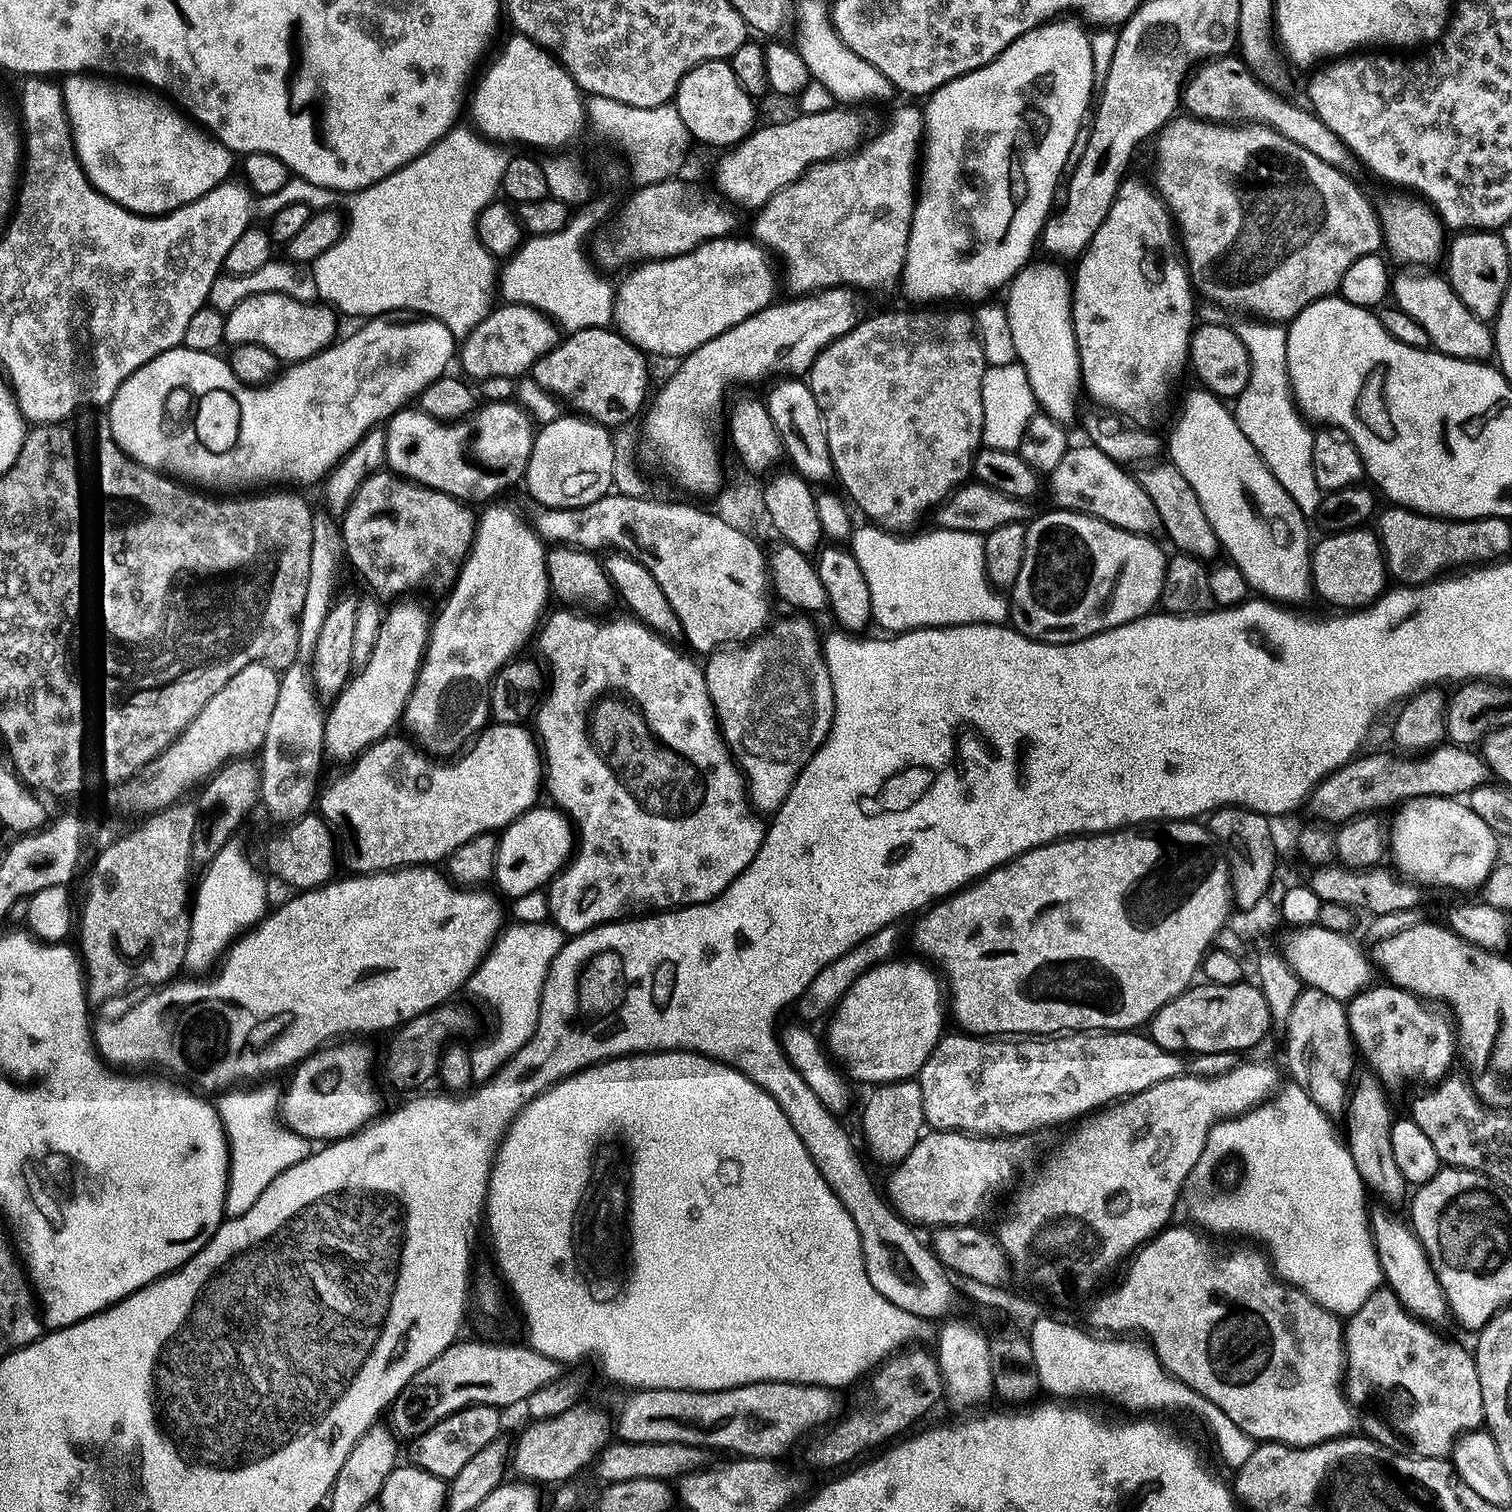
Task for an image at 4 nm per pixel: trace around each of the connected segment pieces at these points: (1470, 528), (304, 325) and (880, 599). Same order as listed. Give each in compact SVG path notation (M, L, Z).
M1399 506L1389 509L1389 512L1379 513L1378 535L1380 545L1384 548L1384 558L1388 561L1391 579L1397 585L1420 588L1453 570L1488 566L1505 559L1503 519L1446 520L1435 516L1421 516L1419 512L1410 512Z
M266 293L247 298L229 313L225 322L225 338L229 345L257 344L273 352L281 362L303 362L337 343L337 313L317 302L304 304L282 293Z
M876 526L855 529L850 540L850 550L856 555L862 574L866 574L866 586L870 586L872 615L888 634L915 632L918 628L956 628L960 624L1003 625L1010 616L1010 604L988 580L984 541L974 534L932 530L929 536L905 538L881 530Z

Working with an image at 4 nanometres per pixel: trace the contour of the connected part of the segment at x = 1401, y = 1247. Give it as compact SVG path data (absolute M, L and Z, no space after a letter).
M1382 1210L1373 1211L1370 1223L1385 1281L1389 1289L1395 1293L1399 1300L1403 1302L1404 1308L1416 1319L1423 1320L1432 1326L1438 1326L1436 1324L1449 1317L1450 1309L1448 1307L1448 1300L1444 1296L1441 1284L1438 1282L1437 1275L1433 1272L1432 1264L1429 1262L1424 1246L1417 1238L1416 1233L1412 1231L1411 1227L1405 1221L1402 1223Z

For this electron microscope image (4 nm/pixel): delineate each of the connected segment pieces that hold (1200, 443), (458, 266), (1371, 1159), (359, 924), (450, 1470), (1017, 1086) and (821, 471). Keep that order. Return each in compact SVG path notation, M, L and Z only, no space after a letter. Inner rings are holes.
M1207 390L1199 391L1190 393L1188 401L1185 402L1184 413L1181 414L1180 421L1177 422L1176 429L1172 432L1172 437L1166 440L1167 455L1169 452L1172 455L1169 456L1171 463L1175 464L1178 470L1182 470L1182 478L1186 478L1186 482L1190 482L1190 486L1194 486L1194 494L1198 494L1198 502L1202 502L1202 510L1206 510L1206 518L1210 518L1210 526L1214 526L1214 534L1218 534L1221 549L1226 553L1226 556L1228 552L1227 559L1235 564L1238 570L1242 570L1242 574L1246 574L1249 589L1253 593L1259 594L1261 597L1281 606L1300 606L1296 604L1304 604L1308 599L1313 599L1314 596L1312 586L1314 540L1308 537L1309 517L1304 516L1302 510L1298 510L1294 498L1290 498L1290 494L1286 494L1286 490L1282 490L1278 478L1274 478L1274 474L1268 469L1266 462L1258 454L1258 450L1254 450L1250 438L1246 438L1246 434L1242 434L1242 430L1238 426L1235 415L1230 411L1229 405L1225 401L1218 399L1212 392Z
M463 126L453 128L429 152L422 154L402 170L390 174L390 178L376 183L374 187L365 191L355 192L347 199L349 200L348 212L346 211L348 221L345 236L326 254L322 254L322 257L316 260L312 266L321 301L334 305L341 315L344 313L348 316L362 318L361 320L377 319L393 314L430 316L434 320L441 320L458 338L467 338L494 311L492 299L497 299L498 296L498 266L496 270L498 260L488 252L486 246L480 241L477 224L480 215L501 195L502 189L505 187L504 179L506 178L510 153L508 153L507 147L501 146L499 143L485 138L479 131L469 128L463 128Z
M1361 1075L1350 1092L1346 1109L1349 1136L1347 1134L1346 1140L1367 1191L1373 1197L1381 1196L1388 1204L1400 1204L1404 1199L1405 1203L1410 1196L1410 1185L1406 1178L1402 1178L1402 1170L1398 1170L1398 1161L1394 1158L1392 1141L1394 1115L1392 1116L1392 1108L1388 1105L1389 1093L1375 1075L1367 1075L1364 1077Z
M409 866L394 872L356 874L351 877L353 880L340 878L324 887L294 895L296 897L289 904L282 905L276 913L273 911L247 935L235 941L219 969L220 976L212 974L207 978L184 978L186 980L173 982L145 995L148 997L141 1004L134 1005L125 1016L120 1016L117 1020L108 1020L101 1028L99 1025L95 1029L94 1039L101 1057L109 1065L119 1066L124 1070L144 1070L140 1068L146 1067L147 1064L165 1064L173 1072L173 1077L185 1076L188 1080L197 1080L205 1088L205 1093L224 1094L237 1086L247 1085L247 1080L252 1080L255 1076L264 1076L267 1072L284 1072L287 1068L295 1069L305 1060L309 1060L315 1052L333 1042L340 1042L345 1038L364 1038L360 1036L372 1036L375 1032L391 1033L403 1028L414 1018L455 1001L456 995L467 989L472 976L480 969L480 963L487 958L492 947L500 939L506 921L499 895L491 896L486 892L488 890L465 890L453 883L443 871L436 871L440 870L432 866Z
M468 1408L465 1412L446 1418L438 1426L434 1426L434 1430L411 1441L411 1463L446 1482L451 1482L486 1446L501 1439L501 1436L501 1413L497 1409Z
M1073 1032L1051 1038L959 1035L948 1034L941 1039L918 1077L927 1127L932 1130L963 1132L981 1138L1024 1138L1029 1135L1027 1132L1036 1132L1039 1128L1091 1117L1185 1071L1180 1061L1183 1059L1177 1053L1166 1051L1155 1040L1136 1032Z
M781 379L781 384L766 396L766 403L770 418L774 418L774 426L778 426L778 434L784 443L787 459L792 459L791 467L796 475L813 486L819 486L836 476L836 467L830 454L830 442L826 434L824 415L818 406L818 398L814 398L811 387L800 380L803 379Z

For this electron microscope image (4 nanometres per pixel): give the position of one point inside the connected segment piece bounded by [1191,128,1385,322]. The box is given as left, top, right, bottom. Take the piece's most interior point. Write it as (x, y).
(1302, 225)

